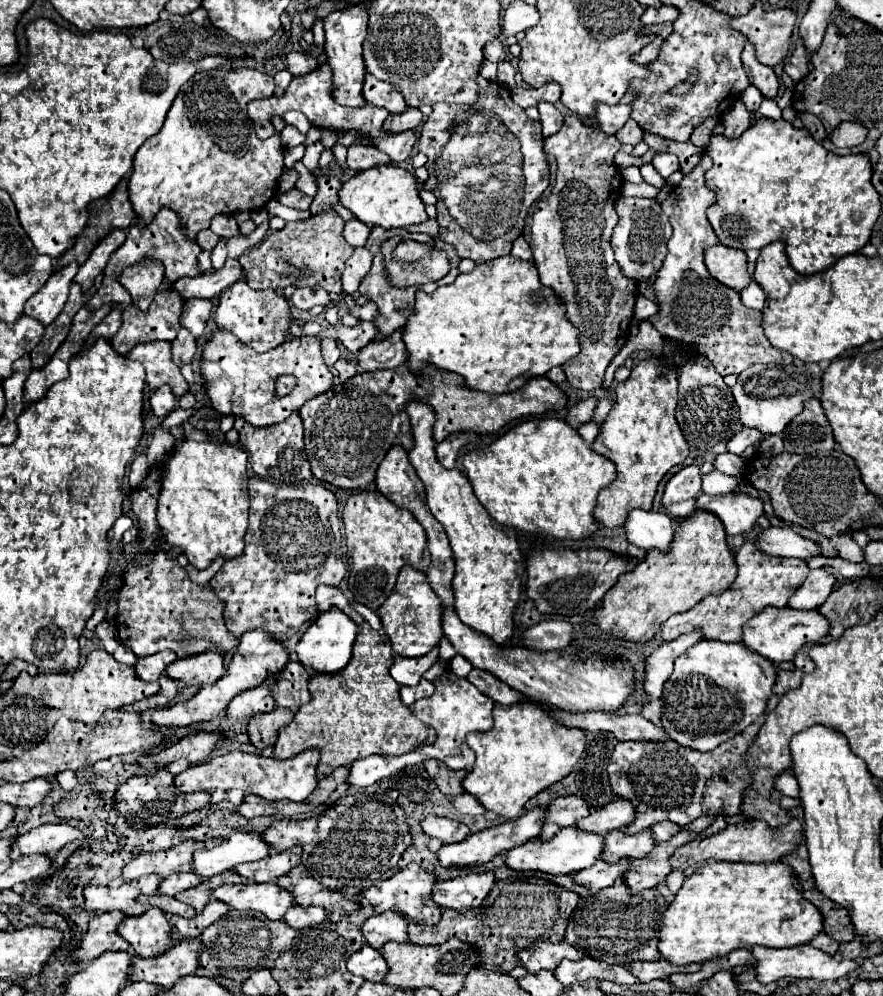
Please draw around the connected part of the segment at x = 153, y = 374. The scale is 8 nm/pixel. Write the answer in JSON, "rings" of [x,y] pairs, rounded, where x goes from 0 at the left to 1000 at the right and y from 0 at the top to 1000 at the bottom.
{"rings":[[[186,343],[154,345],[154,349],[149,349],[149,353],[145,353],[143,357],[163,367],[165,386],[172,392],[190,386],[202,400],[213,394],[213,386],[208,382],[208,378],[204,376],[199,365],[195,365],[193,345],[186,345]]]}

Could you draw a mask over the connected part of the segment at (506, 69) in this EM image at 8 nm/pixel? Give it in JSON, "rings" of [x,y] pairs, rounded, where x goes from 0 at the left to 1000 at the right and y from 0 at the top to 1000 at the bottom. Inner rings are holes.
{"rings":[[[575,61],[564,64],[564,72],[562,81],[571,86],[575,90],[580,90],[584,87],[583,81],[584,70],[580,68],[580,65]]]}

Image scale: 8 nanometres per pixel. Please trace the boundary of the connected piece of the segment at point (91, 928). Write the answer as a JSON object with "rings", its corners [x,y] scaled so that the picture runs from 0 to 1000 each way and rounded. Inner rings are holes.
{"rings":[[[120,916],[120,918],[109,918],[102,928],[100,928],[100,936],[95,938],[93,948],[88,950],[88,954],[84,956],[84,960],[88,964],[104,964],[122,954],[127,956],[136,956],[136,954],[145,954],[147,948],[131,936],[134,928],[140,924],[143,920],[136,920],[136,916]]]}

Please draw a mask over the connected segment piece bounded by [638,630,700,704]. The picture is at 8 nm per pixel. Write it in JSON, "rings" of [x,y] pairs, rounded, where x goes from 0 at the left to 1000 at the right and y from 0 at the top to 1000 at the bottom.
{"rings":[[[779,635],[768,639],[761,645],[750,645],[734,661],[732,661],[732,679],[729,679],[729,697],[723,707],[734,707],[741,705],[750,699],[750,689],[761,677],[763,663],[777,655],[784,647],[793,643],[793,635]]]}

